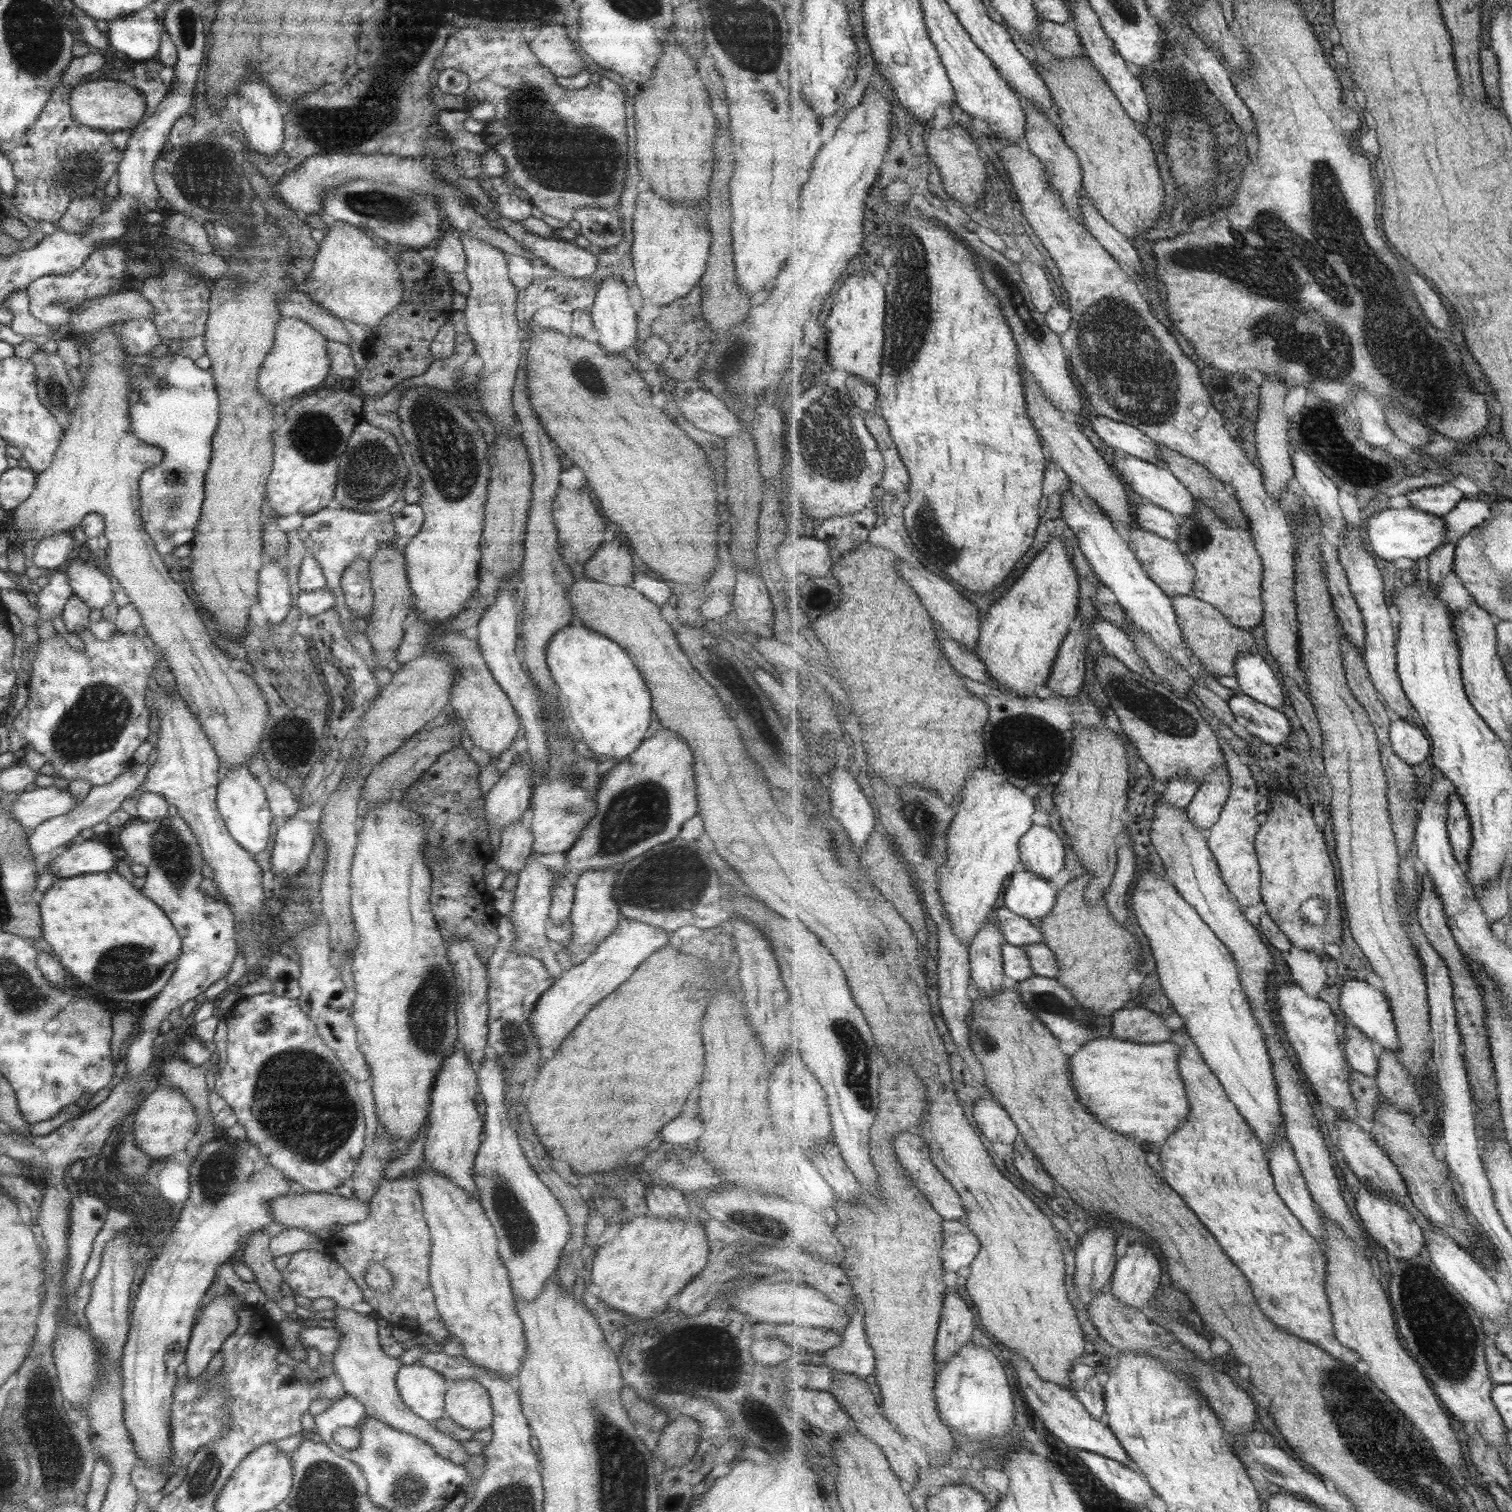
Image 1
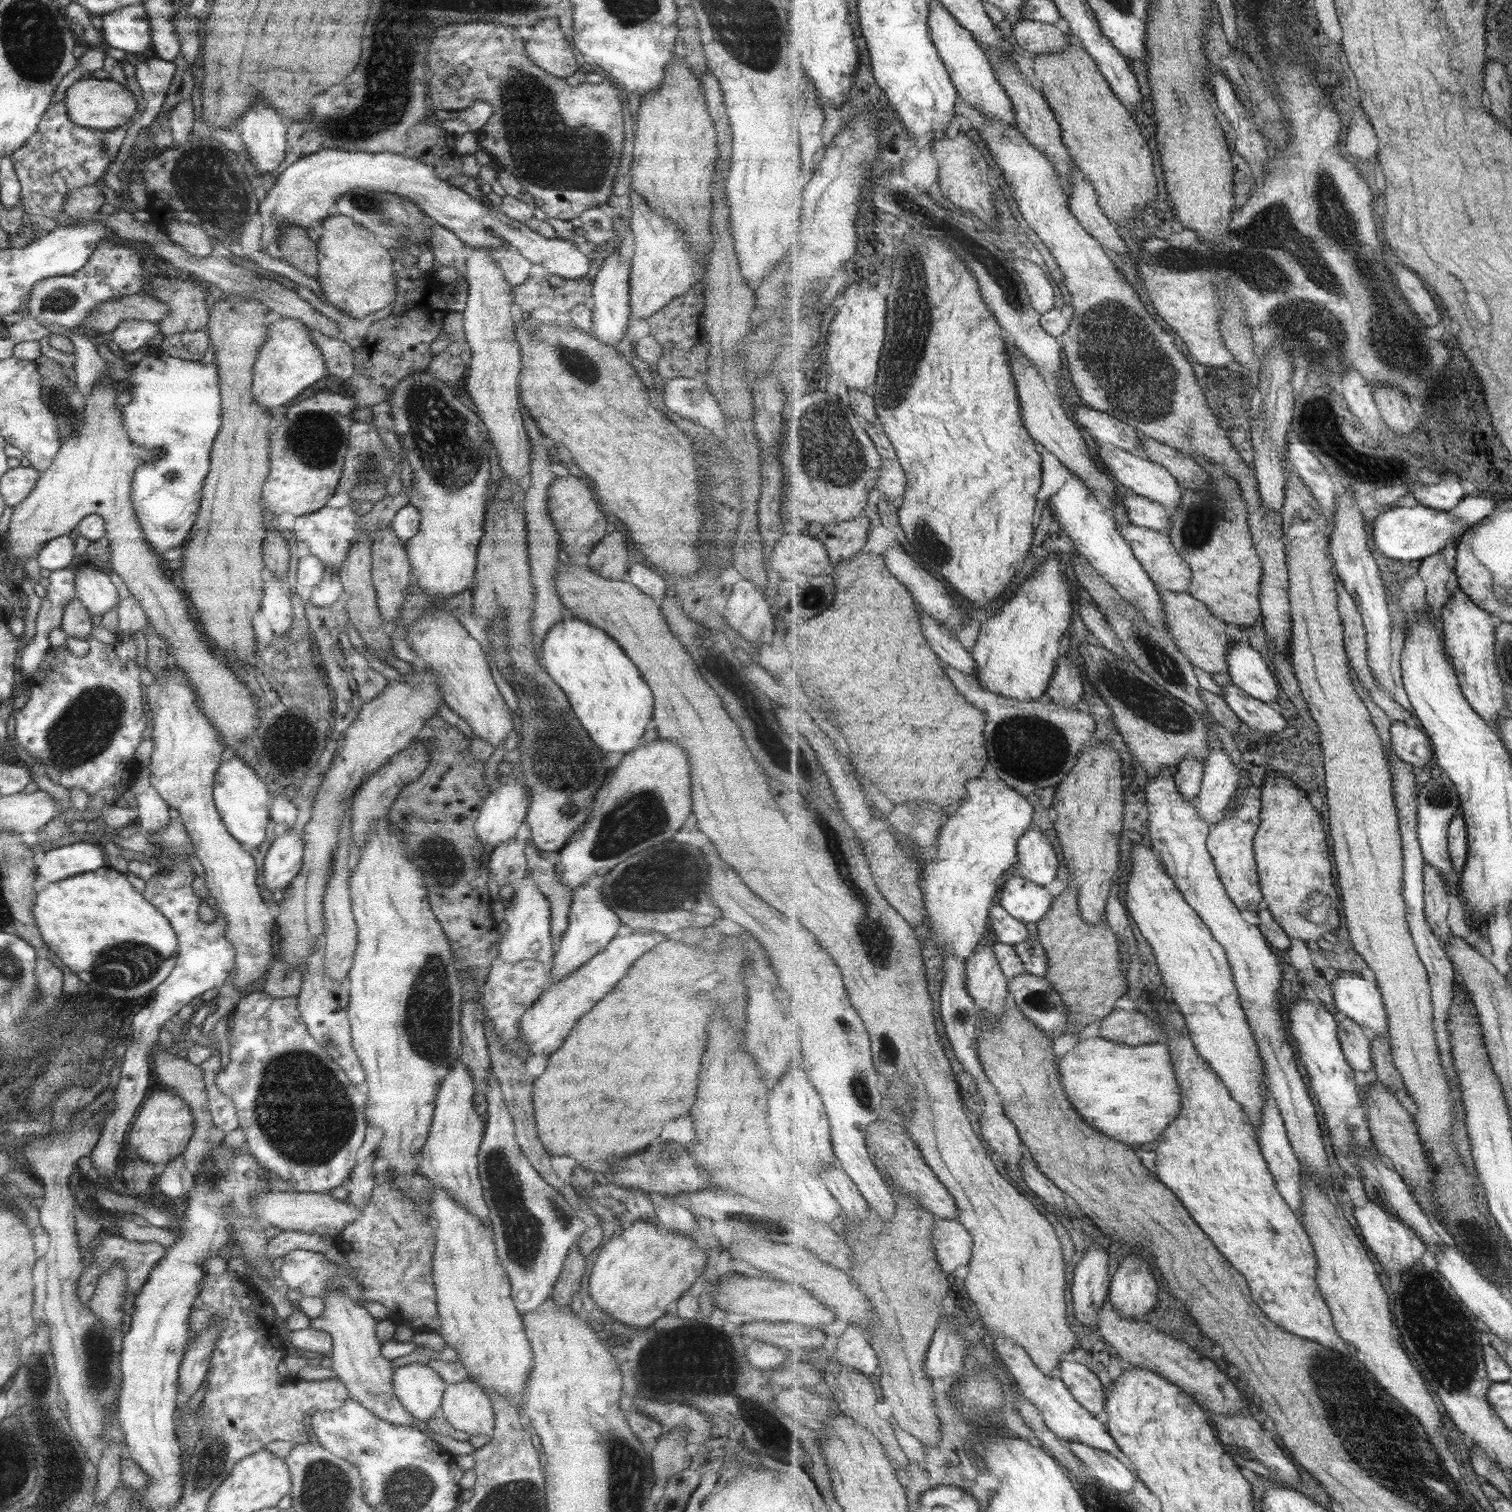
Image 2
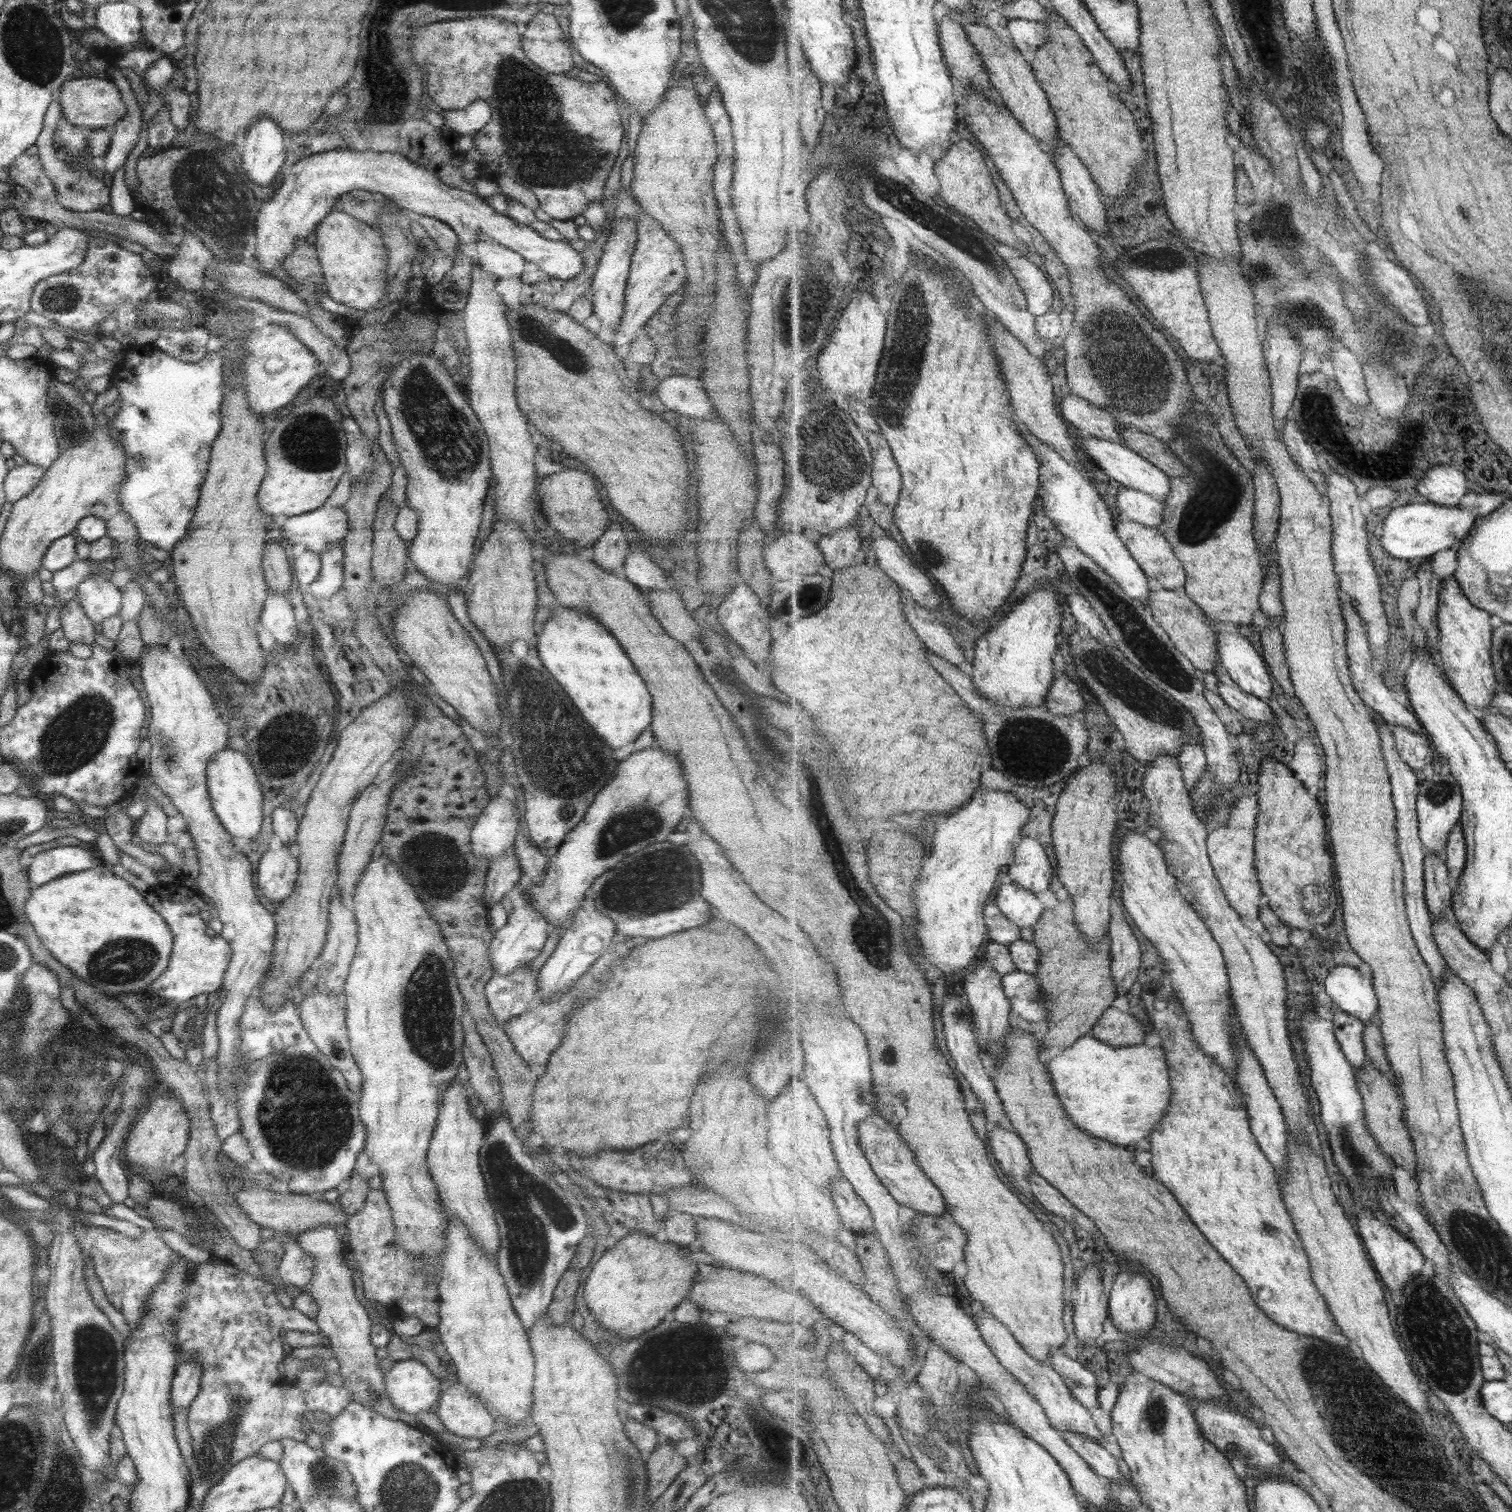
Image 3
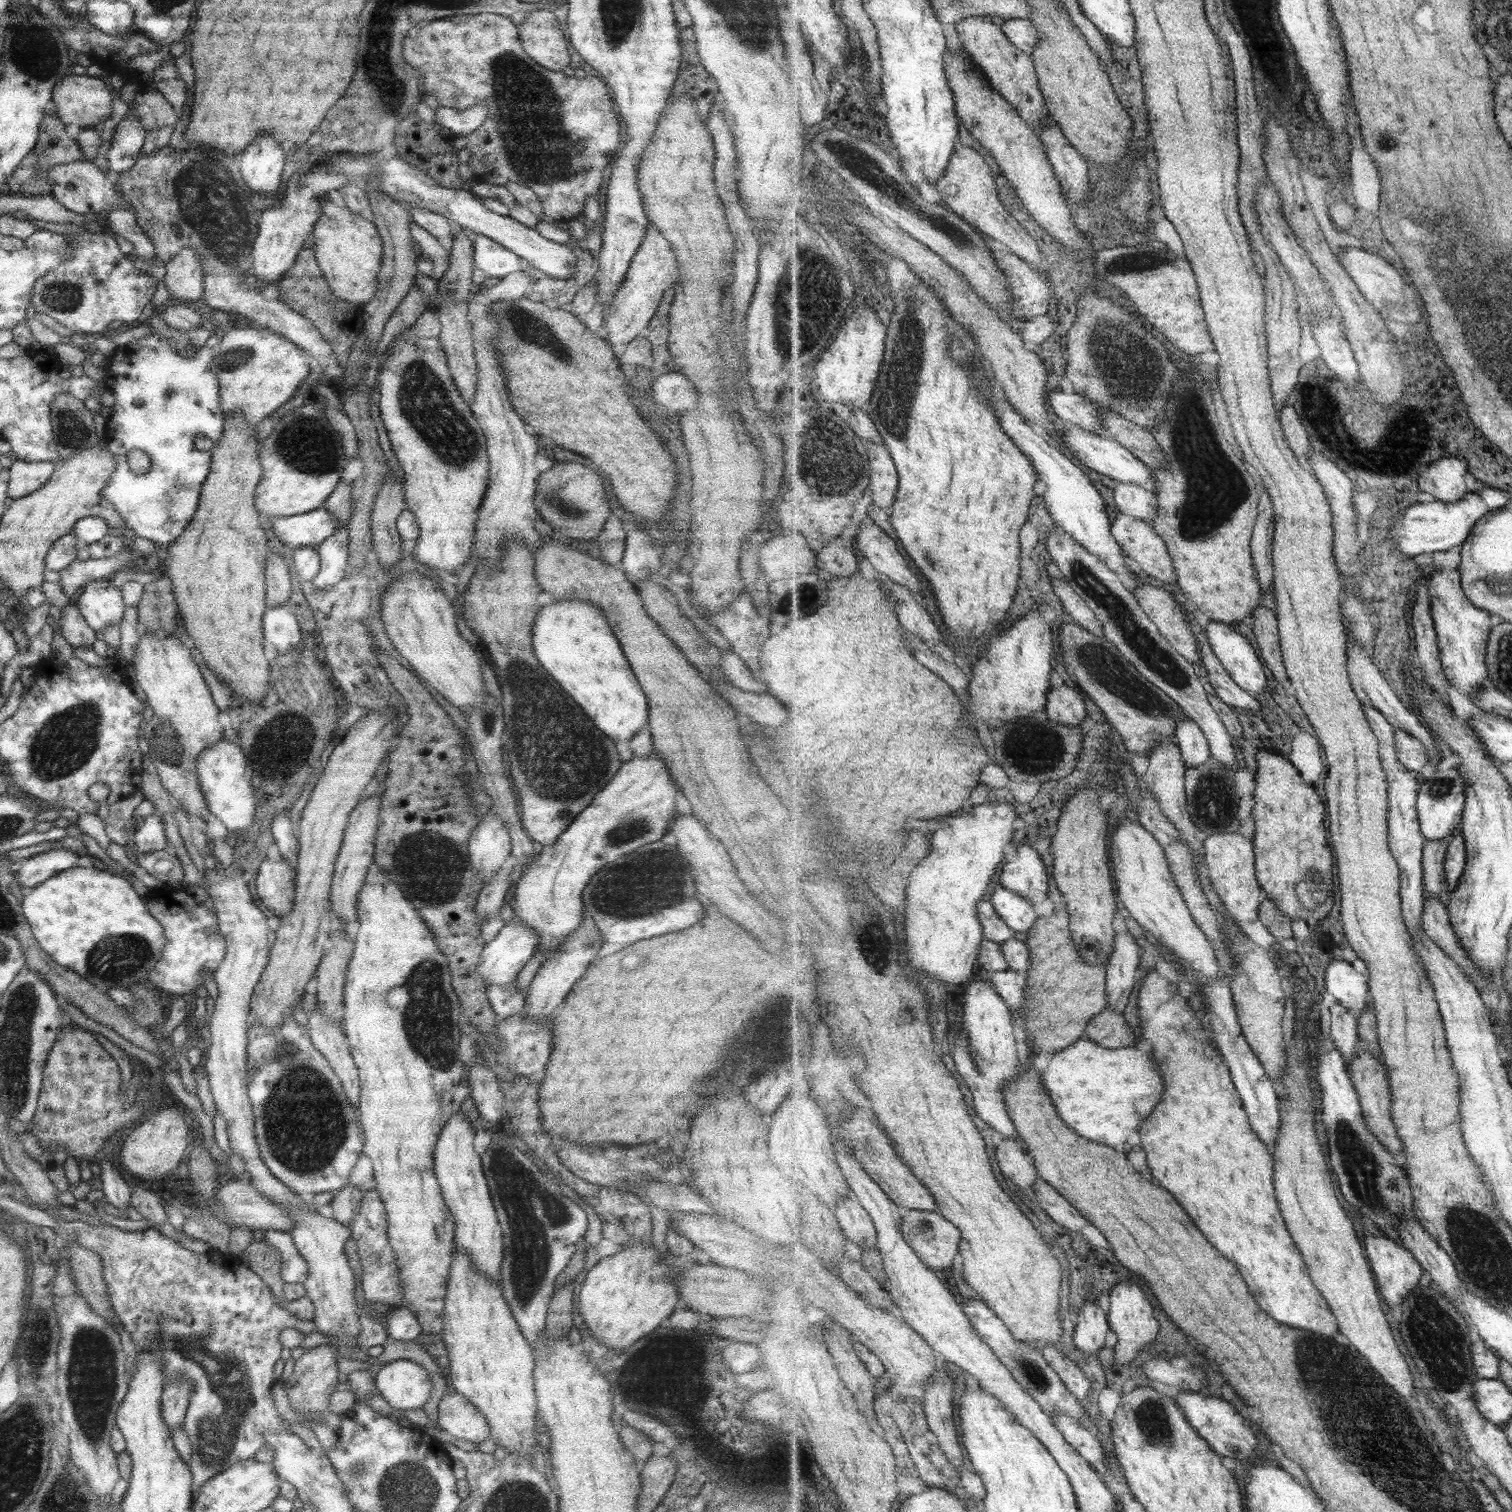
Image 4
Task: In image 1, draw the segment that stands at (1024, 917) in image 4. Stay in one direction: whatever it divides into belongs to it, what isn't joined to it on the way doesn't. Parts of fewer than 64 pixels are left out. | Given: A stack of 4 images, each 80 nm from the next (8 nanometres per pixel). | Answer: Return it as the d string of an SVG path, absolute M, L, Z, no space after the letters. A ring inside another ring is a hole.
M1021 867L1012 874L1010 883L1004 891L1004 907L1029 920L1037 920L1037 918L1043 920L1056 907L1059 890L1059 886L1053 880L1041 878L1038 874L1027 870L1026 867Z

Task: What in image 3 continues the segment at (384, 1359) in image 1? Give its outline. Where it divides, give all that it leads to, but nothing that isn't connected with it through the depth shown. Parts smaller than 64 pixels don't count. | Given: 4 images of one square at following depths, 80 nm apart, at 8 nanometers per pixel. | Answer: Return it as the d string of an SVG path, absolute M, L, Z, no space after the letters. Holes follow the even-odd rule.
M346 1225L320 1226L310 1228L298 1235L298 1245L312 1256L314 1268L310 1281L305 1283L301 1292L311 1297L317 1305L313 1322L318 1332L329 1340L331 1356L339 1364L342 1387L351 1394L351 1401L365 1406L385 1418L398 1420L399 1411L391 1406L383 1389L384 1373L377 1367L374 1355L375 1346L368 1339L372 1321L367 1317L365 1308L353 1294L351 1271L342 1259L342 1249L347 1242Z

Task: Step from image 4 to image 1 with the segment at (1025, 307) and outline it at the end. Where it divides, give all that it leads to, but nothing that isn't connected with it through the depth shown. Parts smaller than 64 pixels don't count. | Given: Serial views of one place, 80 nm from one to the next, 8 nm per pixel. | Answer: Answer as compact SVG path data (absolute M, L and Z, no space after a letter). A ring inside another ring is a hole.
M1021 260L1018 265L1024 281L1030 288L1036 309L1044 315L1047 314L1056 305L1055 292L1051 288L1051 280L1047 272L1043 267L1027 260Z

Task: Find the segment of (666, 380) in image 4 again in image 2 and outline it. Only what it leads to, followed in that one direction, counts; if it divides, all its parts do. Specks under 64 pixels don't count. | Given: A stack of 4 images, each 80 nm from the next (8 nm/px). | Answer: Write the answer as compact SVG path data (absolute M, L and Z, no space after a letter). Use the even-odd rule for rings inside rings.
M700 378L669 379L661 397L666 410L675 412L685 422L692 422L716 435L725 430L725 417Z

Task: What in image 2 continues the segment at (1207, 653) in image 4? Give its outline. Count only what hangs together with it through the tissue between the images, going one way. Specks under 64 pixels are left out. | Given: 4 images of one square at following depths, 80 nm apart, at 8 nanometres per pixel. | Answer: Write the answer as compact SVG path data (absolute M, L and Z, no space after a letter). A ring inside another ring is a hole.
M1233 682L1226 685L1223 692L1229 707L1249 728L1270 734L1270 736L1285 730L1287 718L1276 706L1257 700Z

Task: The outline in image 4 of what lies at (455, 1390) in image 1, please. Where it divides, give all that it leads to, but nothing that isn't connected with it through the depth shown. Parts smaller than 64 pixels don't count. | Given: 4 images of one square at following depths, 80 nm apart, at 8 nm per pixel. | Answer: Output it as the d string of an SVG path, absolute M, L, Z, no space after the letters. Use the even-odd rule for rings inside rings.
M447 1390L439 1400L437 1426L451 1438L476 1445L489 1436L485 1419L463 1396L451 1390Z

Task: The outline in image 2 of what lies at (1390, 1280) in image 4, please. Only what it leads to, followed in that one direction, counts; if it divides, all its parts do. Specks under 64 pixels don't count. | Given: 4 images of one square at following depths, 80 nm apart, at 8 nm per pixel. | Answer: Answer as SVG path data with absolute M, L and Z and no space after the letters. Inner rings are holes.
M1367 1200L1367 1203L1361 1207L1354 1208L1354 1218L1357 1220L1368 1248L1375 1253L1386 1274L1398 1272L1401 1276L1404 1270L1414 1268L1428 1250L1427 1245L1410 1226L1401 1222L1390 1213L1390 1210L1383 1210L1383 1207L1379 1206L1377 1202Z

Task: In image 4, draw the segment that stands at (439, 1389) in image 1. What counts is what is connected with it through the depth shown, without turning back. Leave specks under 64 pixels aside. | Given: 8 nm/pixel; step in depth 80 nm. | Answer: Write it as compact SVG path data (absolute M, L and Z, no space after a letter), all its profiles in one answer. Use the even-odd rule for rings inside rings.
M392 1360L375 1374L375 1389L393 1410L422 1409L430 1397L431 1379L416 1362Z

